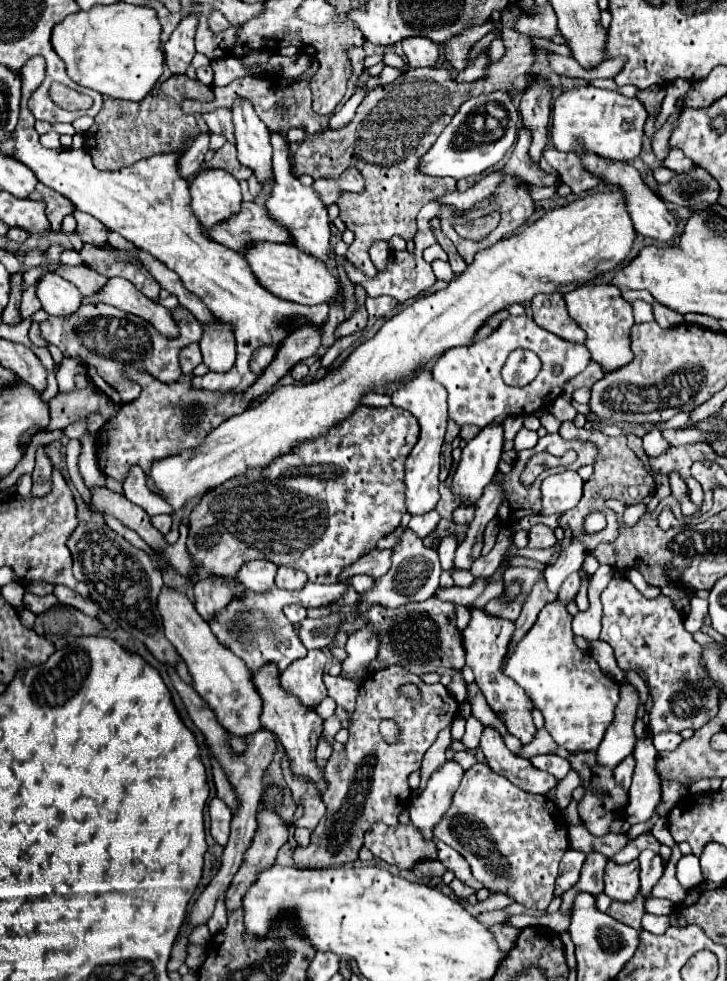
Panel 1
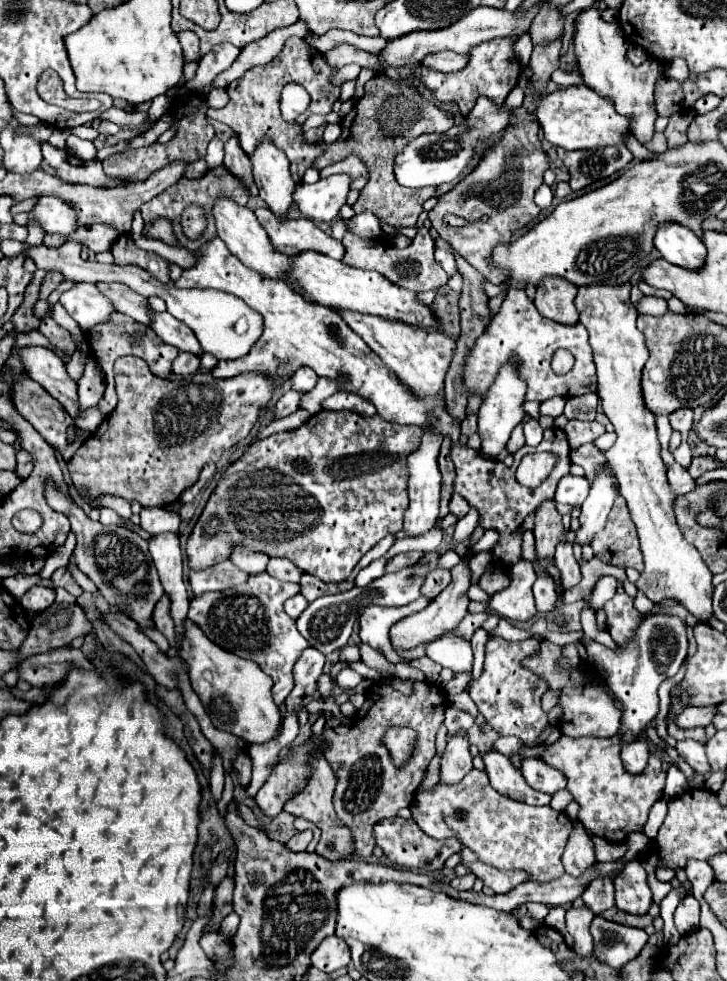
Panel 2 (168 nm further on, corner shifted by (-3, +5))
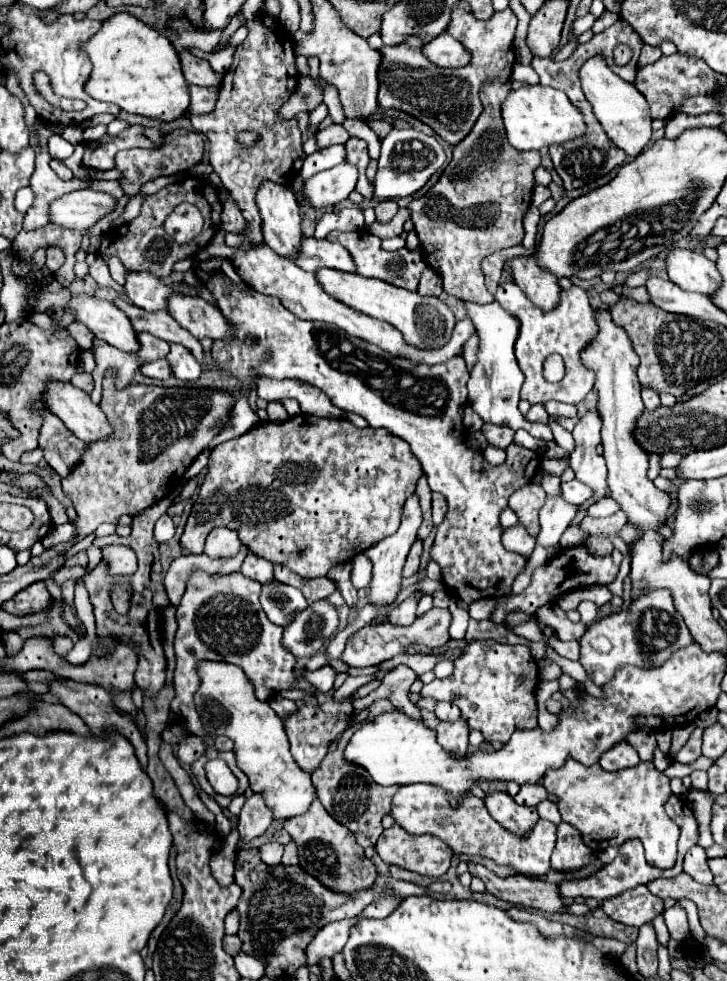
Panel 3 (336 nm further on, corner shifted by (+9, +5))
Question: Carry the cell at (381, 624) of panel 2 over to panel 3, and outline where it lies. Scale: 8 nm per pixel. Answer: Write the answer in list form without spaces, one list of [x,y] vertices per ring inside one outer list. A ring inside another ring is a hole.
[[[351,561],[337,563],[337,565],[331,567],[331,571],[327,573],[327,577],[335,583],[335,587],[343,595],[345,603],[355,607],[355,603],[357,603],[357,589],[351,585],[351,569],[353,569]]]

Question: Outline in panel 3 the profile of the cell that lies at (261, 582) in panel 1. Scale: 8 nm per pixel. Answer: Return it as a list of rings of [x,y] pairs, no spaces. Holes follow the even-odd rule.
[[[215,527],[205,539],[205,553],[213,559],[217,557],[233,557],[241,547],[241,541],[233,529]]]

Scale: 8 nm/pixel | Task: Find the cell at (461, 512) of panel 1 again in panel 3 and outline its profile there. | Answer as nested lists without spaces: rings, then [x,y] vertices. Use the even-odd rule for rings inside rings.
[[[433,493],[433,501],[431,503],[433,503],[433,523],[439,525],[441,519],[445,517],[445,501],[441,499],[441,495]]]

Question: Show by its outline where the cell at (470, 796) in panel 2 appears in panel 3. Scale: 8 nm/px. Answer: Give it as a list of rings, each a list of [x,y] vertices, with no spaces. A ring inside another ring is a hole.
[[[425,783],[401,787],[393,801],[389,815],[395,819],[397,825],[401,825],[411,835],[435,835],[443,839],[455,853],[465,855],[481,855],[493,859],[497,865],[511,865],[517,871],[533,873],[533,875],[545,875],[549,871],[549,857],[555,847],[555,833],[557,827],[549,821],[539,819],[537,827],[529,833],[527,839],[517,839],[515,835],[509,835],[487,811],[485,803],[473,795],[469,799],[461,799],[459,807],[449,807],[445,795],[437,791],[437,787],[429,787]]]

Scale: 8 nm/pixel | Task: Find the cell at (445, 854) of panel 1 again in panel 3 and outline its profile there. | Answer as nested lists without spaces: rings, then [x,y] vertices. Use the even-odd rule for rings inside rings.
[[[469,863],[469,871],[471,875],[477,875],[479,879],[483,879],[487,891],[499,899],[511,901],[513,905],[523,905],[525,909],[565,913],[565,901],[559,893],[557,883],[545,883],[545,881],[529,879],[523,875],[503,879],[477,863]]]

